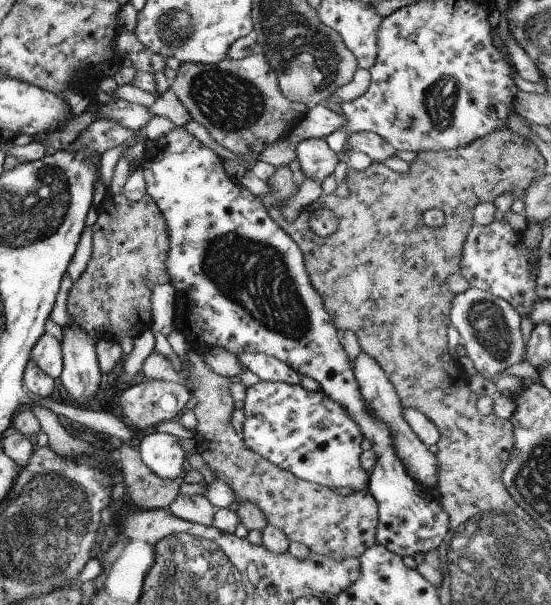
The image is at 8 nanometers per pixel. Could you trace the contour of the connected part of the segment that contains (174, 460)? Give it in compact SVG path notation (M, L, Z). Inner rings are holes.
M154 430L145 433L140 440L140 459L159 478L174 479L182 476L181 466L186 456L179 445L179 437Z

